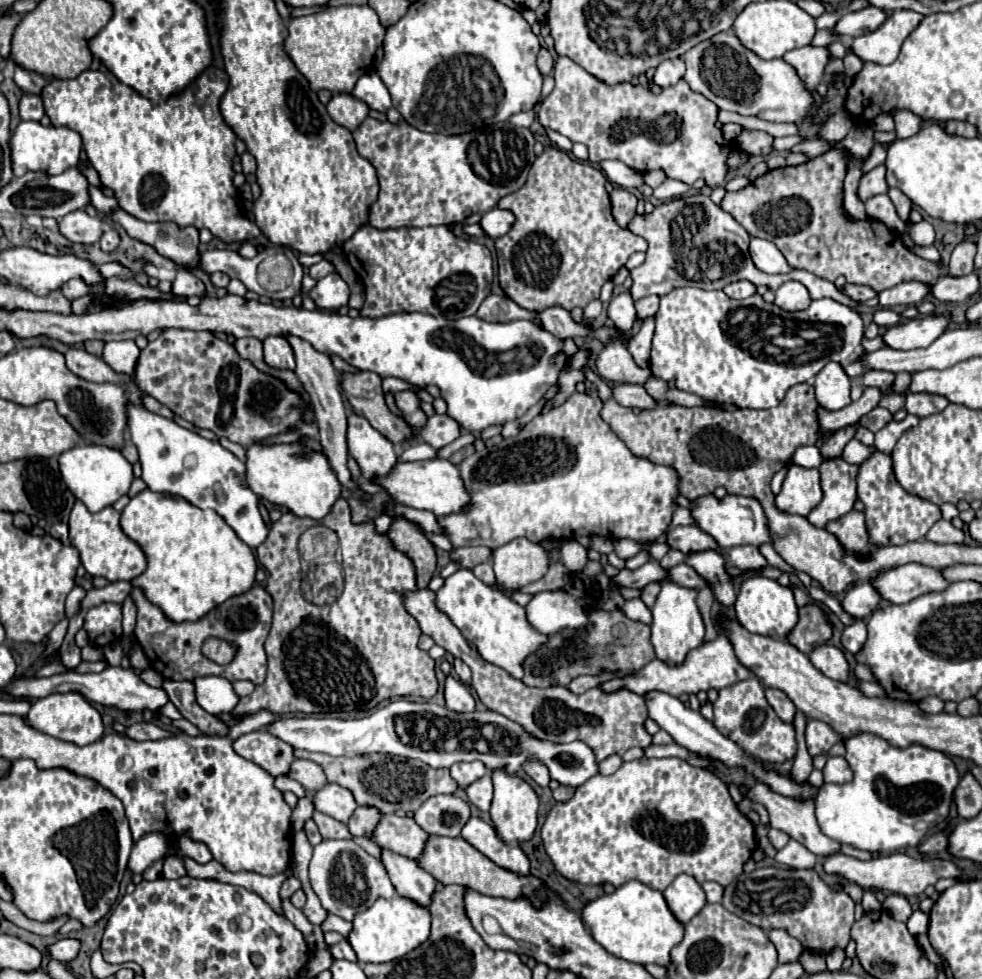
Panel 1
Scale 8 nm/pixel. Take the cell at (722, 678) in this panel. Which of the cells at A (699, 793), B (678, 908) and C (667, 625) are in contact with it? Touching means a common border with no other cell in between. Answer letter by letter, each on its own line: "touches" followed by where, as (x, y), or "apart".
A: apart
B: apart
C: touches (685, 659)

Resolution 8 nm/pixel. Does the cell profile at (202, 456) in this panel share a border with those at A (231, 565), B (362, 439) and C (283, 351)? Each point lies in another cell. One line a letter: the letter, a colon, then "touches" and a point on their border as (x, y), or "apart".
A: touches (205, 508)
B: apart
C: apart

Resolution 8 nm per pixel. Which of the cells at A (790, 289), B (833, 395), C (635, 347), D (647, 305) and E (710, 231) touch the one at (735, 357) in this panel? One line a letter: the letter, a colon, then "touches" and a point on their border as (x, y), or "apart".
A: touches (790, 310)
B: touches (824, 366)
C: touches (651, 340)
D: touches (658, 306)
E: touches (691, 286)

